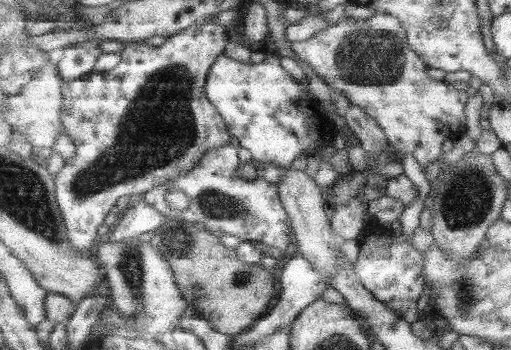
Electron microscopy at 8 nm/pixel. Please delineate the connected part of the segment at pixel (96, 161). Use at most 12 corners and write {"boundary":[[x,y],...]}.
{"boundary":[[233,27],[126,44],[64,82],[56,175],[93,256],[125,195],[230,145],[206,93]]}

